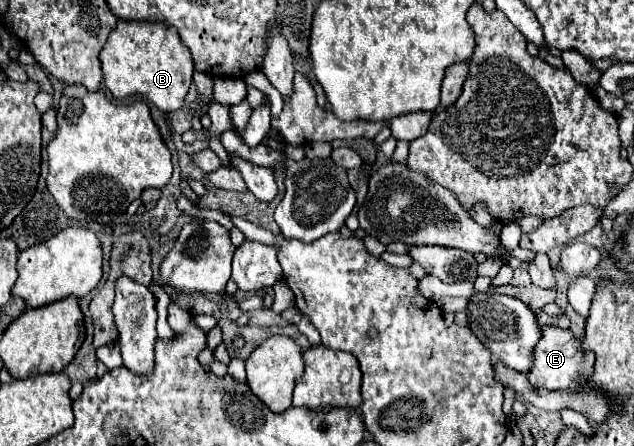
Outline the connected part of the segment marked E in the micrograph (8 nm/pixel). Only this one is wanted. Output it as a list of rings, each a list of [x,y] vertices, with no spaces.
[[[551,325],[541,327],[541,339],[537,341],[533,349],[533,367],[527,373],[527,379],[533,387],[563,389],[563,391],[581,389],[587,385],[585,379],[591,369],[593,369],[593,355],[581,349],[581,343],[573,337],[571,331],[561,329],[561,327],[551,327]]]

